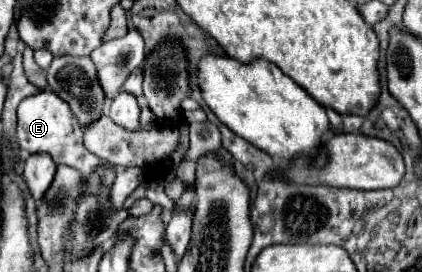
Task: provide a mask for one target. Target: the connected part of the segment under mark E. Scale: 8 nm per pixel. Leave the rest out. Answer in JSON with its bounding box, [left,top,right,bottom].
[18,89,110,173]

